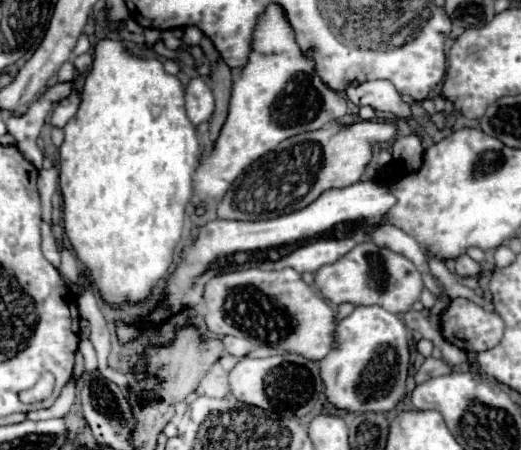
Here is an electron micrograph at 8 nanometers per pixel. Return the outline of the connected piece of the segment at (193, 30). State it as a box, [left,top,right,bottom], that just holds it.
[183,27,203,47]

